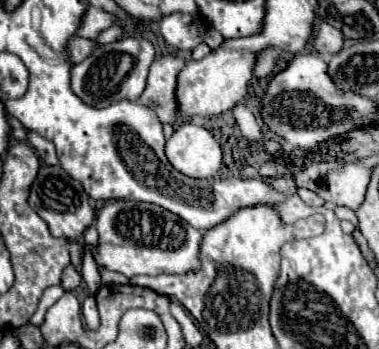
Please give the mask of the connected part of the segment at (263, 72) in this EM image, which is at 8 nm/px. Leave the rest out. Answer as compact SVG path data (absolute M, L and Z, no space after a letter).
M267 48L258 54L253 74L258 78L266 78L272 74L279 53L275 48Z

